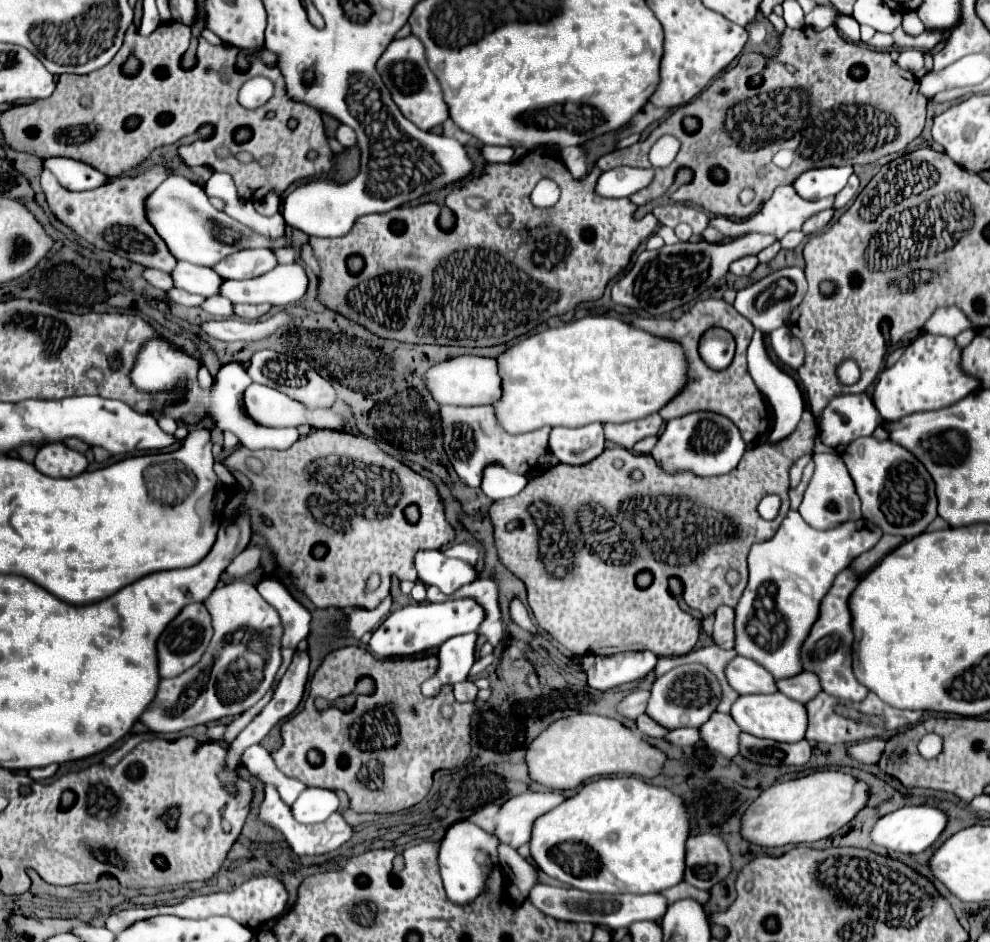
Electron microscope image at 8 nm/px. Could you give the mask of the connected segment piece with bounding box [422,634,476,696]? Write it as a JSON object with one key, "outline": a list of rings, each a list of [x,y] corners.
{"outline":[[[464,634],[446,640],[438,648],[436,674],[422,684],[422,694],[436,696],[442,686],[466,680],[474,664],[474,644],[476,644],[476,634]]]}

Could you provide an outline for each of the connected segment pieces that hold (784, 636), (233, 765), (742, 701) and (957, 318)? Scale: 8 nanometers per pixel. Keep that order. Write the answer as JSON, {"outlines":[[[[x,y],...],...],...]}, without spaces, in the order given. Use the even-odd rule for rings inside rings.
{"outlines":[[[[790,510],[782,520],[776,536],[768,542],[754,544],[748,556],[750,580],[740,596],[734,612],[734,650],[764,666],[776,680],[800,674],[800,642],[808,636],[808,628],[818,618],[818,606],[836,574],[852,562],[852,558],[868,552],[882,538],[882,530],[872,522],[860,518],[856,522],[840,524],[832,530],[814,530],[796,510]],[[762,586],[762,634],[750,634],[748,626],[756,618],[756,600]]],[[[296,650],[296,652],[294,652],[294,658],[292,658],[292,664],[288,666],[286,674],[282,676],[282,680],[278,682],[278,686],[276,686],[276,690],[274,690],[272,700],[270,700],[270,702],[266,704],[266,708],[238,734],[238,738],[228,744],[224,770],[218,774],[218,778],[220,778],[224,790],[226,790],[230,796],[232,796],[232,792],[238,792],[238,776],[236,776],[236,774],[238,774],[238,768],[242,766],[242,754],[244,754],[244,750],[246,750],[248,746],[252,746],[252,744],[260,744],[262,738],[270,732],[270,728],[272,728],[276,722],[280,722],[280,720],[284,720],[286,716],[290,716],[290,714],[296,710],[296,706],[300,704],[302,694],[304,694],[304,686],[306,686],[306,680],[308,680],[308,666],[310,666],[310,656],[308,656],[308,652]]],[[[780,692],[774,694],[754,694],[754,696],[740,696],[730,710],[734,722],[740,726],[742,732],[748,732],[756,738],[770,738],[776,742],[800,742],[804,740],[806,732],[806,710],[804,704],[786,698]]],[[[938,308],[932,318],[924,324],[924,330],[930,334],[942,334],[956,338],[962,330],[974,329],[972,323],[958,308]]]]}

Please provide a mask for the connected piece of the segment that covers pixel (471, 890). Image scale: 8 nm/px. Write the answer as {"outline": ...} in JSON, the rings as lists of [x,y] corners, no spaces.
{"outline":[[[456,822],[454,826],[450,826],[442,840],[438,864],[448,900],[466,906],[488,890],[488,876],[492,866],[500,866],[496,836],[480,830],[478,826],[472,826],[470,822]]]}

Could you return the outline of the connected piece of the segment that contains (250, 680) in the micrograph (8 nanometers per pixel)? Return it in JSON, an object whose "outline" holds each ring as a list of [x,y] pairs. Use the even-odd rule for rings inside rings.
{"outline":[[[234,580],[216,588],[204,600],[204,606],[212,616],[214,636],[202,658],[184,674],[160,678],[154,700],[140,716],[140,722],[152,732],[180,732],[226,716],[238,716],[266,694],[280,668],[280,620],[254,586]],[[180,696],[182,706],[176,706]]]}

